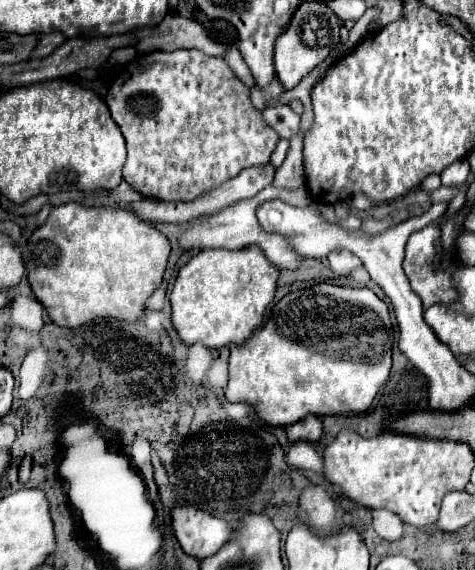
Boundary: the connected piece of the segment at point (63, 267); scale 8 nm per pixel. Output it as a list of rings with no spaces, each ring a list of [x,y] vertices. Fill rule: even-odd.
[[[68,202],[68,204],[62,204],[62,206],[54,206],[50,216],[46,218],[46,222],[40,228],[34,230],[34,234],[30,236],[28,244],[22,250],[22,258],[24,258],[24,264],[26,264],[26,274],[28,274],[28,282],[32,286],[32,292],[36,294],[36,298],[48,310],[50,320],[58,326],[64,326],[64,328],[78,328],[78,326],[86,324],[88,320],[94,320],[94,318],[116,318],[116,320],[126,320],[126,322],[138,320],[144,314],[146,300],[162,284],[168,254],[170,254],[168,238],[162,232],[158,232],[150,222],[138,220],[136,212],[128,212],[128,208],[88,208],[84,204],[78,204],[78,202]]]

